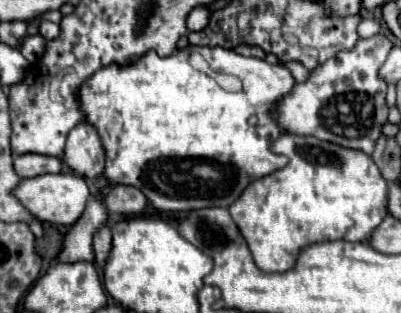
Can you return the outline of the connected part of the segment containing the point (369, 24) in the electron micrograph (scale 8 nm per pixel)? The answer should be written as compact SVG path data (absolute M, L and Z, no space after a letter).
M366 18L366 20L360 24L360 28L358 28L358 34L360 34L362 38L370 38L370 36L374 36L374 34L378 34L378 32L380 32L380 22L374 20L374 18Z

